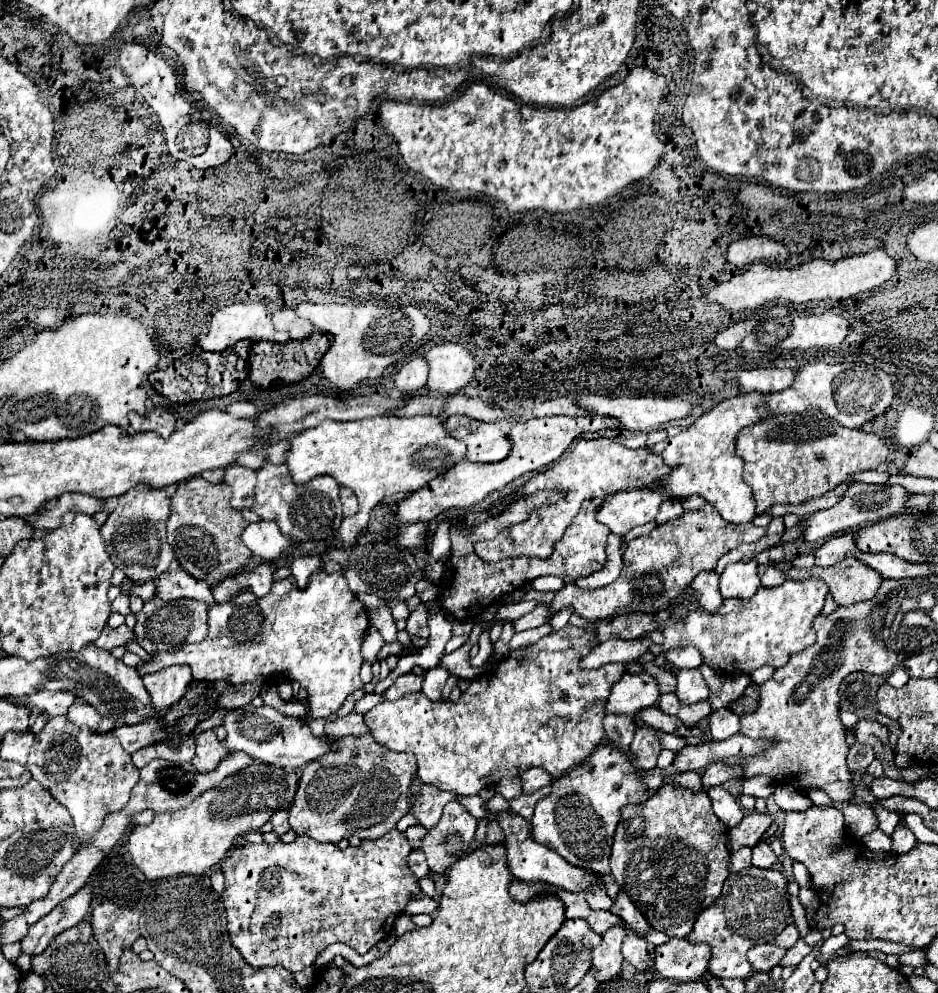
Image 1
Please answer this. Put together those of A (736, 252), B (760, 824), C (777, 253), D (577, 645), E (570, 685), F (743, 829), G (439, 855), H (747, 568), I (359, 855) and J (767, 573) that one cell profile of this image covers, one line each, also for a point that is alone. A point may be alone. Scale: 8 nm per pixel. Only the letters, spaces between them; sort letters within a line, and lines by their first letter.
A C
B F
D E
G
H
I
J

